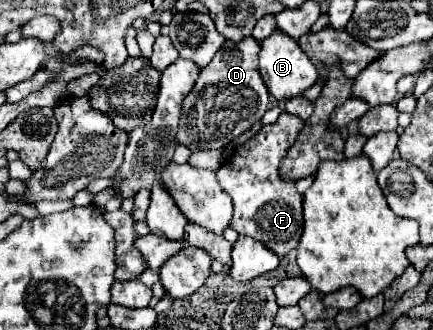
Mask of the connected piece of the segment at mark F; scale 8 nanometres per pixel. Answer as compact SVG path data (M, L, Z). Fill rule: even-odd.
M283 112L277 122L263 126L257 136L237 146L227 162L217 170L217 174L223 174L223 178L217 178L219 182L223 182L221 188L233 198L235 214L231 218L231 228L239 234L259 240L279 258L295 250L303 234L303 198L293 182L283 182L283 178L279 178L277 174L279 160L283 158L291 142L295 142L295 136L301 128L303 120L299 116ZM243 174L247 174L247 178L243 178ZM227 178L231 178L231 186L227 186Z

